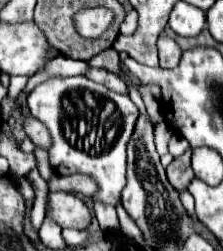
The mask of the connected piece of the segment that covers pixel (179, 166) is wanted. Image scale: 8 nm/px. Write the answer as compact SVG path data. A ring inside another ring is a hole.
M187 150L183 156L175 158L169 166L167 166L167 178L171 182L171 186L181 194L189 182L195 178L193 168L191 168L191 150Z

